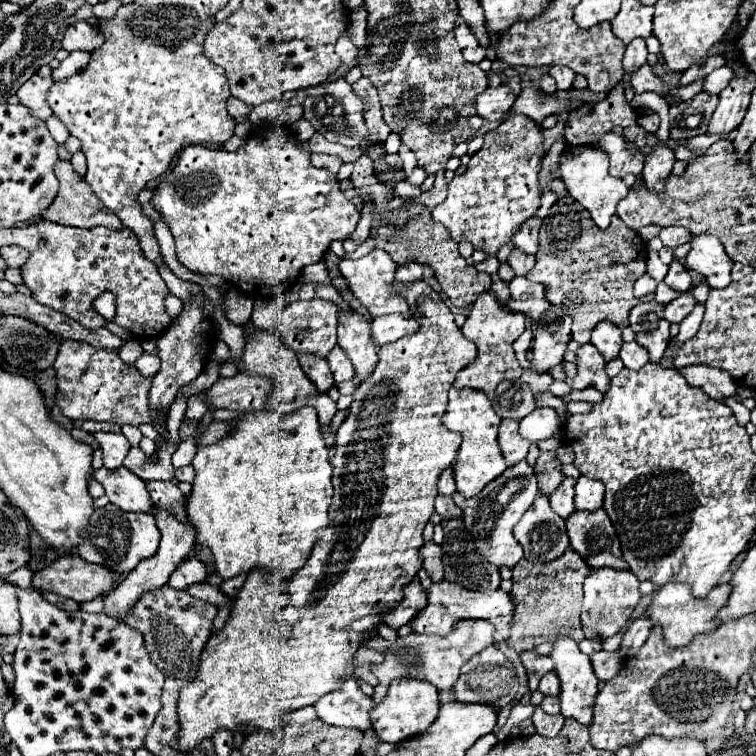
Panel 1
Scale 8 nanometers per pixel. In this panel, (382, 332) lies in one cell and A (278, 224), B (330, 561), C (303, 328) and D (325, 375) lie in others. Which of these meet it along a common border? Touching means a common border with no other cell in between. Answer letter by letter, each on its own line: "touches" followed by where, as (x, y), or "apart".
A: apart
B: touches (406, 335)
C: apart
D: apart

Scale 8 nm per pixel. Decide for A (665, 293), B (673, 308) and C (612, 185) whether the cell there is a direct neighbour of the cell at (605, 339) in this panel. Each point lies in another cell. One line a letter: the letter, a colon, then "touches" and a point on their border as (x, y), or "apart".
A: apart
B: apart
C: apart

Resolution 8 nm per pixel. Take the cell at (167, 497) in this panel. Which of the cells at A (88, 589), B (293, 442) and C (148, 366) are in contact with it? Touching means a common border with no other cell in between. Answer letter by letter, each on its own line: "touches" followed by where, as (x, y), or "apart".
A: apart
B: touches (186, 513)
C: apart

